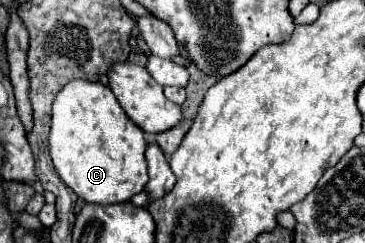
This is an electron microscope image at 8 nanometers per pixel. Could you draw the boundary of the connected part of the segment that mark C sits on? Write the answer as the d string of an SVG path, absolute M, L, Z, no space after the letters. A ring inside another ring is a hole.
M73 80L57 94L51 110L49 154L61 180L85 202L117 204L139 194L147 184L147 138L129 120L109 86Z

